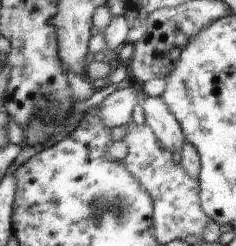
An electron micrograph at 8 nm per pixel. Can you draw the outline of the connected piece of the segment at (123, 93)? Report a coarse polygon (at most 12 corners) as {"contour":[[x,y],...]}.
{"contour":[[134,81],[95,108],[110,128],[127,125],[145,94]]}

